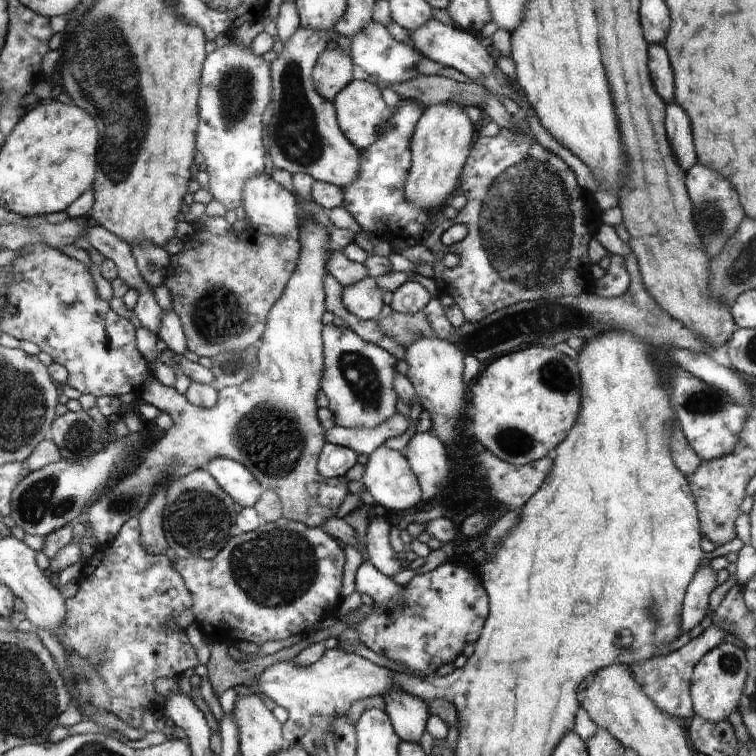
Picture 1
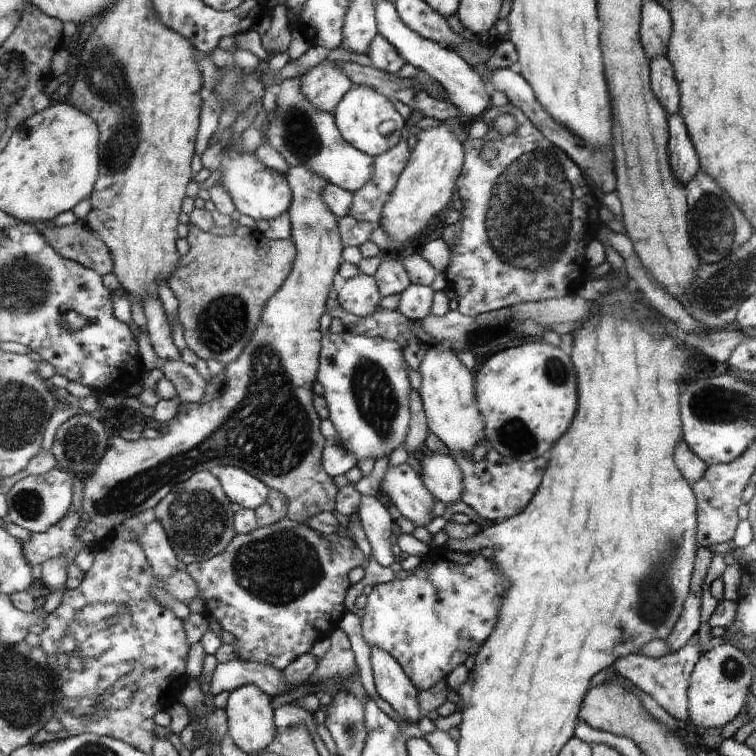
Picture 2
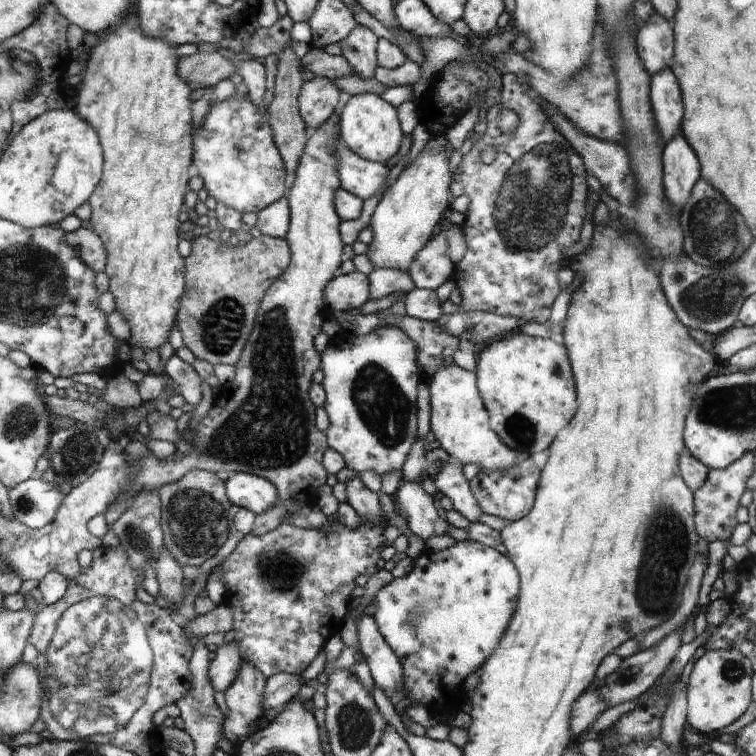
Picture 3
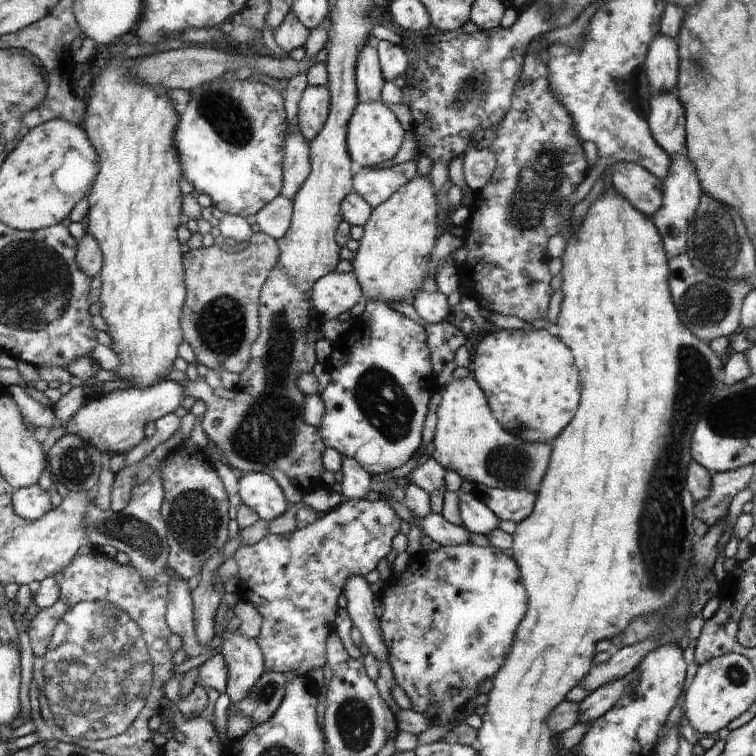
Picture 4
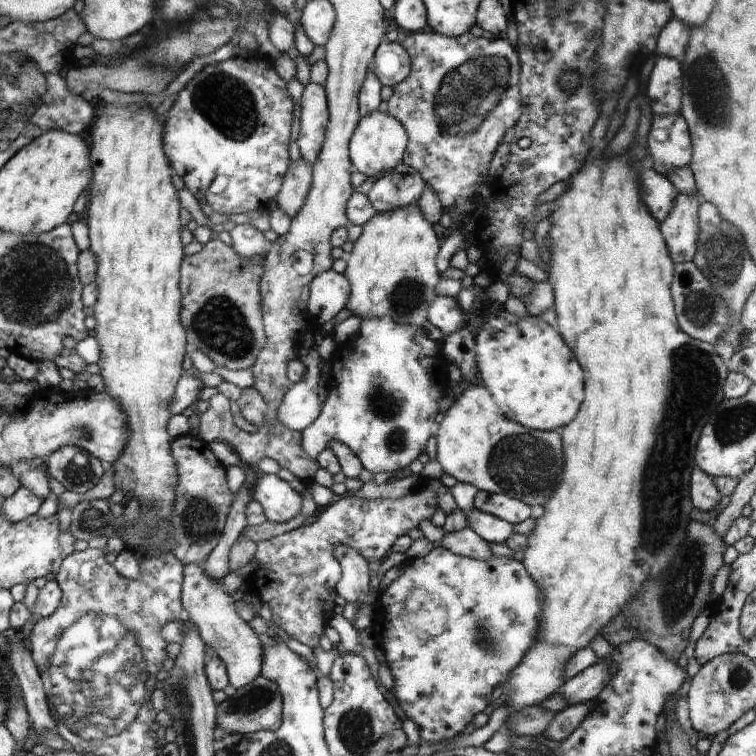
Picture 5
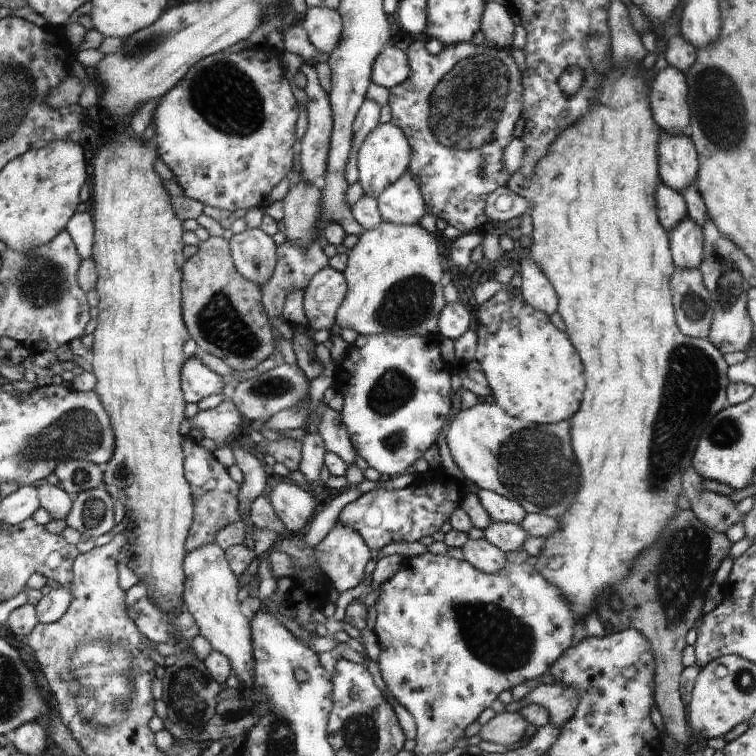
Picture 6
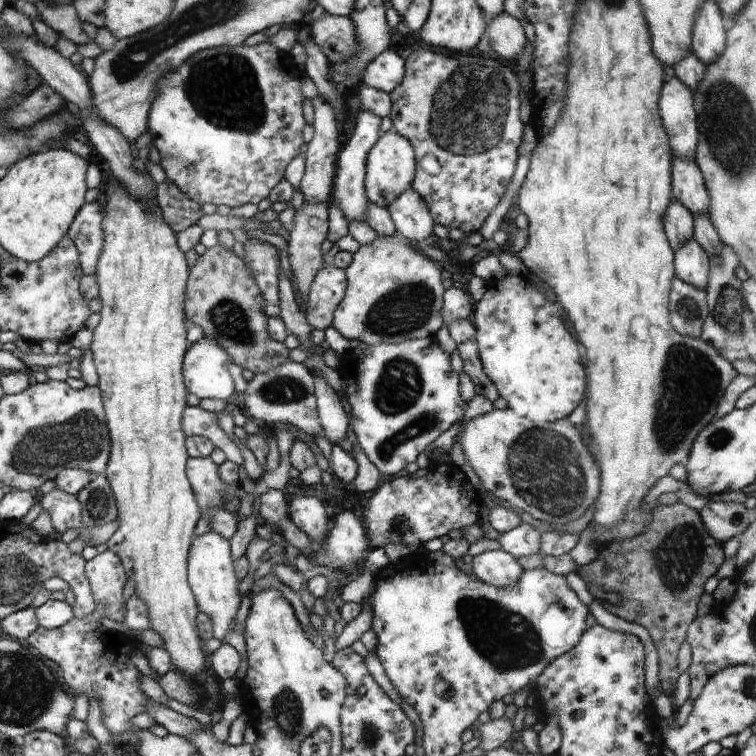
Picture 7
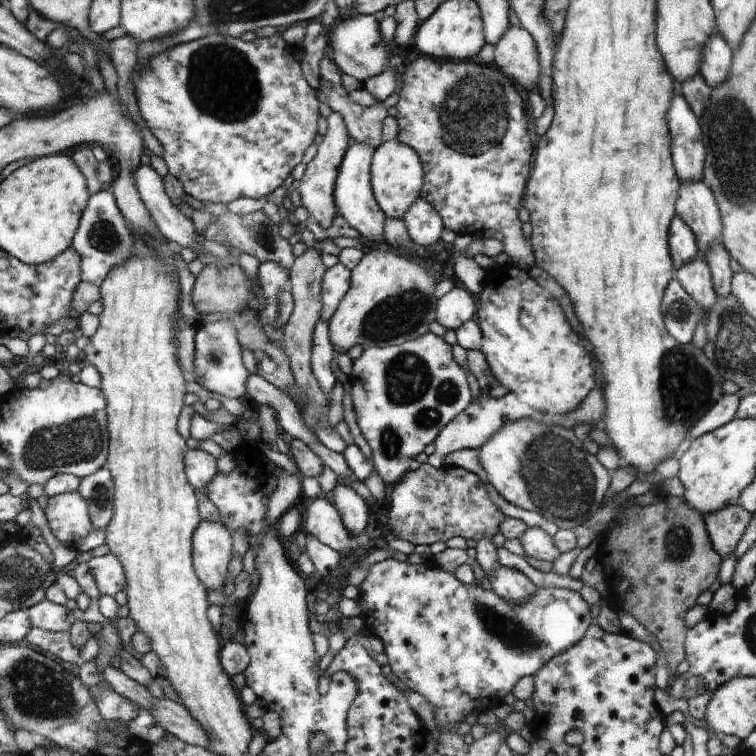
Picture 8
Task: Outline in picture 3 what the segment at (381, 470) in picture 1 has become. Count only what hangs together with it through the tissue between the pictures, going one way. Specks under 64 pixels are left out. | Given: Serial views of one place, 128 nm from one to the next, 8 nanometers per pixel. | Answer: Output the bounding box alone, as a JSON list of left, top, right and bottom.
[394,479,448,541]

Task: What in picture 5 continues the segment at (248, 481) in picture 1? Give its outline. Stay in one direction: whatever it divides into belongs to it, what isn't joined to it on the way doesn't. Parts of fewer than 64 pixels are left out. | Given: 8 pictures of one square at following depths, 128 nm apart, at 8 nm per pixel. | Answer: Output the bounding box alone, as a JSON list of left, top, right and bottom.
[252,475,304,523]

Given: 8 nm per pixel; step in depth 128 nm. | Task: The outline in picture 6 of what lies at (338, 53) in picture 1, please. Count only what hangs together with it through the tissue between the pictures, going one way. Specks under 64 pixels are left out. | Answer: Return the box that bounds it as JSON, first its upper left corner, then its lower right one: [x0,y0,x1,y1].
[299,64,332,184]

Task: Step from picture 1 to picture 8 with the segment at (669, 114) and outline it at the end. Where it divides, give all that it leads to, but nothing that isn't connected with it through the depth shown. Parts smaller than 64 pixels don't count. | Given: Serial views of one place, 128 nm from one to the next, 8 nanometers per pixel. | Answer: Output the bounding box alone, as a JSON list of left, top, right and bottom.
[676,256,717,316]

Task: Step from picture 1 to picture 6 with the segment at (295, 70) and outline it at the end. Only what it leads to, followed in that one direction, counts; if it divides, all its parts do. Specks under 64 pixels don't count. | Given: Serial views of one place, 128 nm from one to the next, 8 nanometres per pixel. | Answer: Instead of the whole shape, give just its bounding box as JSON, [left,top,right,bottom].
[377,170,428,225]

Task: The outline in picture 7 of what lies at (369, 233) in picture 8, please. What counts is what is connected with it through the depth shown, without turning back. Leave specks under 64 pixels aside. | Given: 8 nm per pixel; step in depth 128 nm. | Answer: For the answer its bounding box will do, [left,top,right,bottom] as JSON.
[333,110,381,223]

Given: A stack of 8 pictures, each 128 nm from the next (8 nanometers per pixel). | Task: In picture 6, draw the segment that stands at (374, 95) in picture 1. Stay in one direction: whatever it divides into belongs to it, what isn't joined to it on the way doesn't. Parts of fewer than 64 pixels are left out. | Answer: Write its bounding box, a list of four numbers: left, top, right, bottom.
[357,123,412,200]

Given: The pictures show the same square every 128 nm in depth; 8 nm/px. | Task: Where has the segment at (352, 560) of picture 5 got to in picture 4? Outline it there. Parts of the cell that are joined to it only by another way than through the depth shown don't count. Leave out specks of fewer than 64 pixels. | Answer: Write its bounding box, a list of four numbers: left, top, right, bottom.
[345,575,387,660]

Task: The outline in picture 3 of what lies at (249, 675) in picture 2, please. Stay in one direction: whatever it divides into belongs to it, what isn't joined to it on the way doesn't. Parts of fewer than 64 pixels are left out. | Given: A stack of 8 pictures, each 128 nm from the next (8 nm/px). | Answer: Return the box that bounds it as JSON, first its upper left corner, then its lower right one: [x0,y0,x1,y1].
[209,642,242,694]

